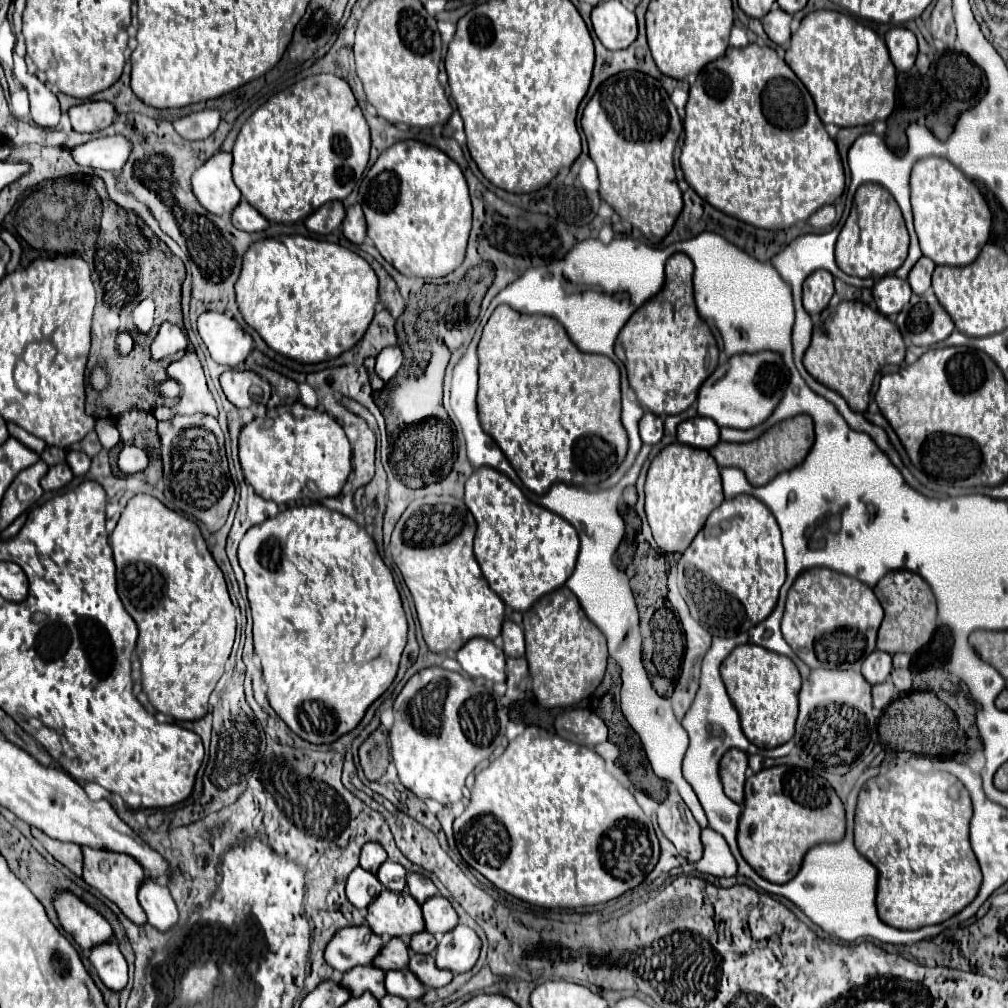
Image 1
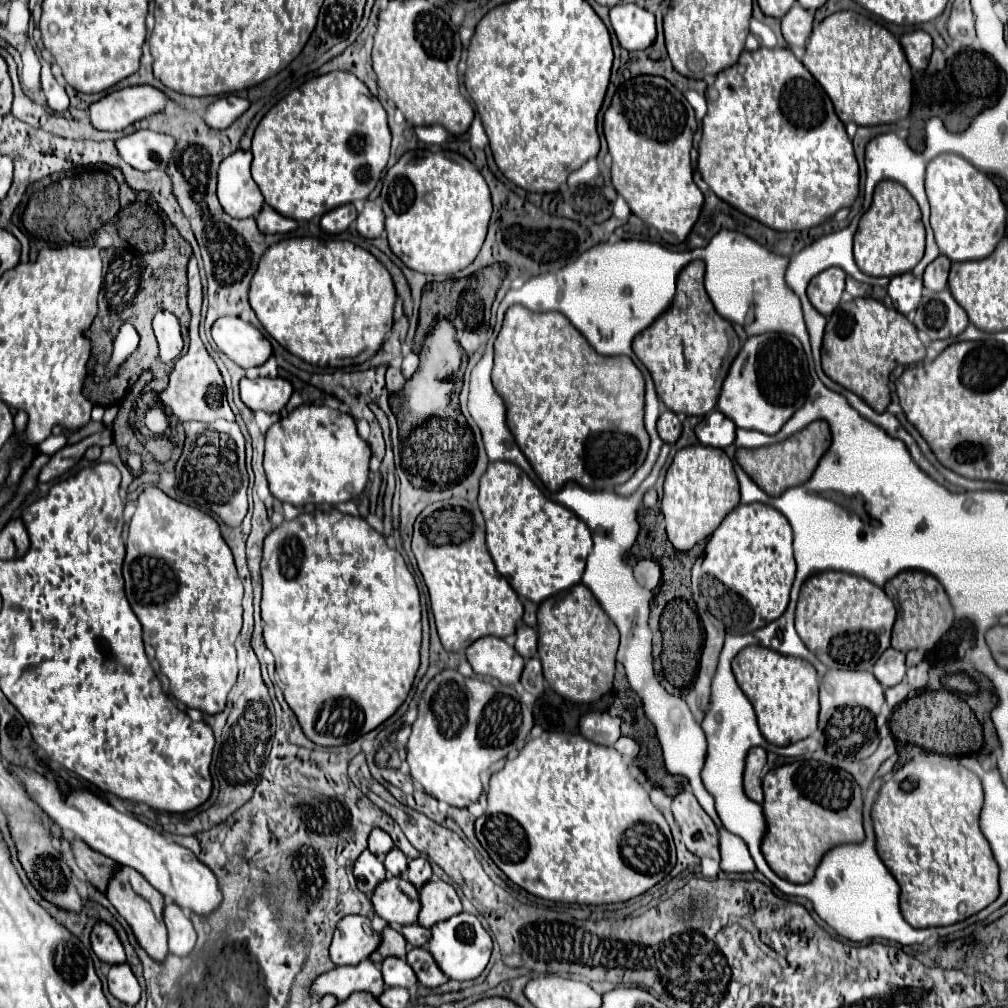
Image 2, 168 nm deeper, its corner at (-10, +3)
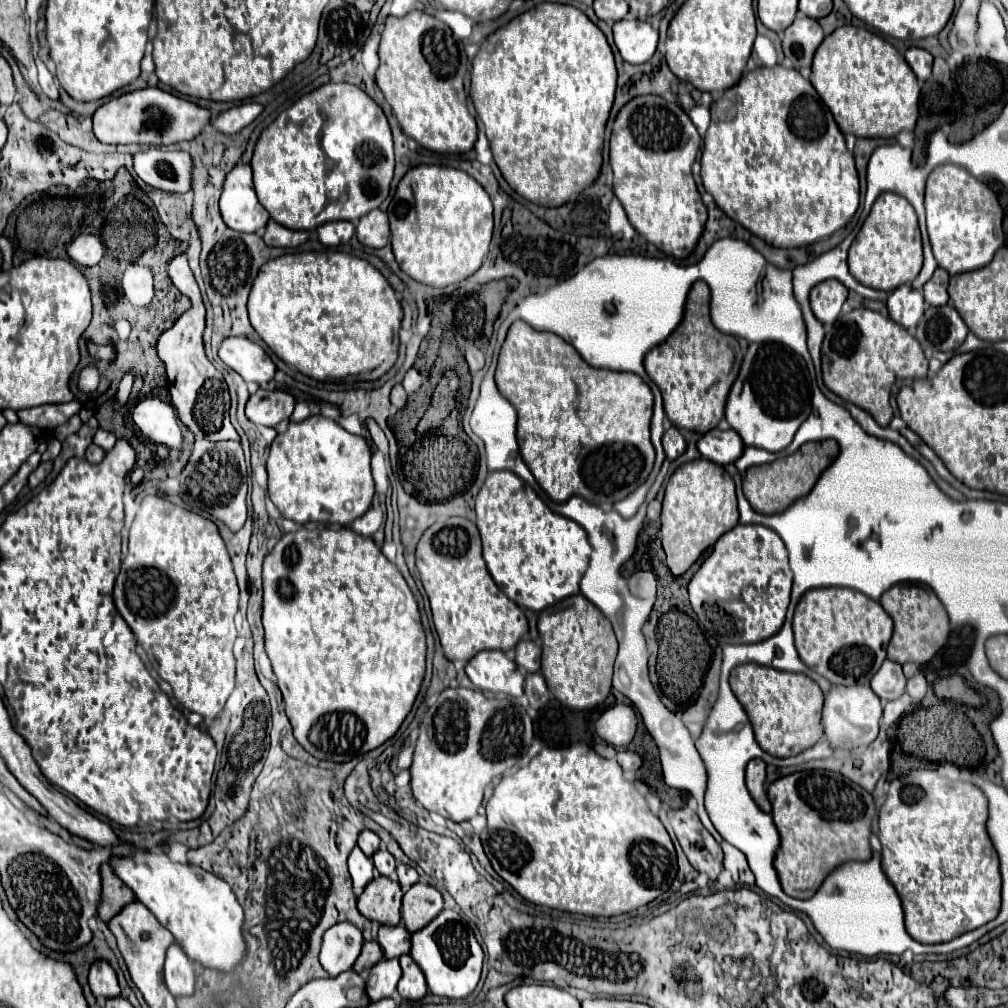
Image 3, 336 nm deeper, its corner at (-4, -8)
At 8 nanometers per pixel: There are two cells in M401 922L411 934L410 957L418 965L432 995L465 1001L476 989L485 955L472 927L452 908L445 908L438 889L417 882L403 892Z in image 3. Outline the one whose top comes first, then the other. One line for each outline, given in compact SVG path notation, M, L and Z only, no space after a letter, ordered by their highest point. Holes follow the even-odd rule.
M417 882L403 892L401 922L410 934L430 923L444 907L441 893L428 883Z
M443 908L430 923L411 934L409 955L421 969L427 990L432 995L464 1002L476 989L485 955L472 930L468 921L455 910Z

